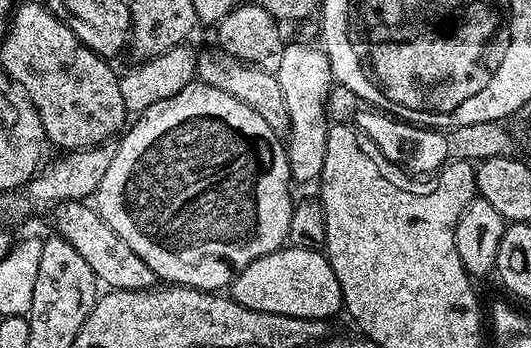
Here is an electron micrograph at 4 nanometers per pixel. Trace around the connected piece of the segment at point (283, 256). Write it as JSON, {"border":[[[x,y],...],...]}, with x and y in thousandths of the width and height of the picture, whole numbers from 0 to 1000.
{"border":[[[546,701],[476,747],[476,759],[443,790],[431,845],[446,874],[461,885],[561,914],[623,920],[631,899],[640,899],[646,874],[642,828],[614,727],[608,718],[584,718]]]}

